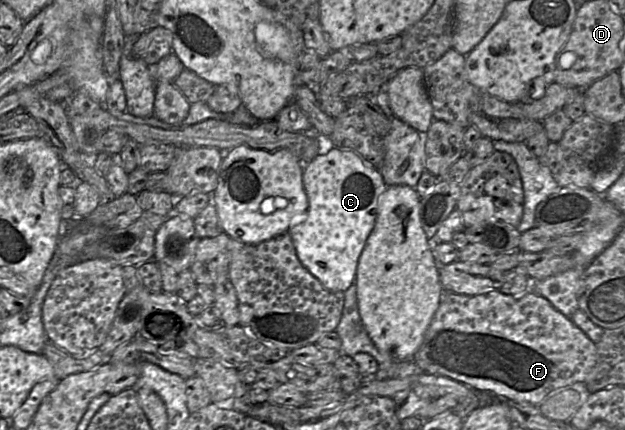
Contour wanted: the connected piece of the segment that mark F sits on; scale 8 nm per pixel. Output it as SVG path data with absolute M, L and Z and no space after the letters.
M499 290L475 296L444 292L413 360L425 373L451 378L499 399L538 406L558 390L589 381L596 364L597 350L595 343L570 318L532 290L519 297Z

